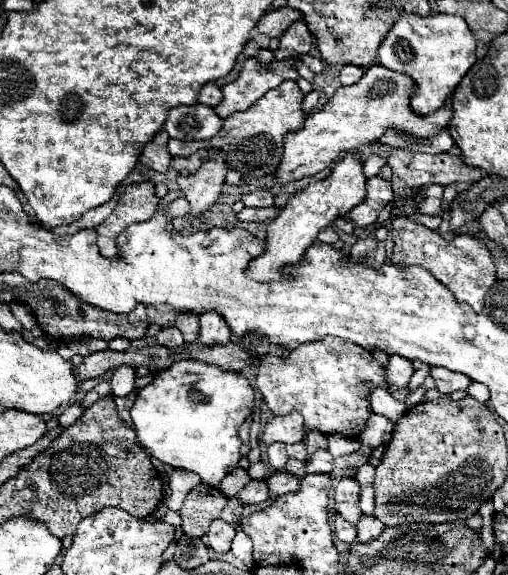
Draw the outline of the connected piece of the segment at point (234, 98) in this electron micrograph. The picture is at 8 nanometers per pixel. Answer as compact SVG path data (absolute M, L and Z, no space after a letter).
M248 58L240 76L222 88L224 100L214 108L220 118L228 118L234 112L250 108L268 90L280 86L284 80L298 80L298 72L292 68L294 60L274 60L268 70L262 70L256 58Z

